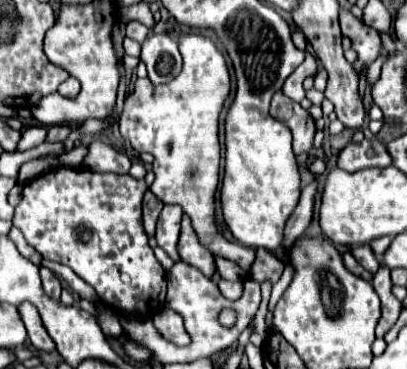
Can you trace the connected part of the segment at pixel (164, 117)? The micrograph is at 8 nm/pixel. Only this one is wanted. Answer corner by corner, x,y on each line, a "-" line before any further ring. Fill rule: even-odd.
180,35
178,47
184,57
182,73
166,85
152,85
148,79
138,79
124,99
124,111
118,121
120,133
138,153
146,151
154,155
152,169
156,179
150,185
152,193
162,203
178,203
190,215
202,245
214,255
232,259
248,271
256,259
256,249
226,241
214,225
214,193
220,171
218,117
230,93
228,67
214,43
202,35

